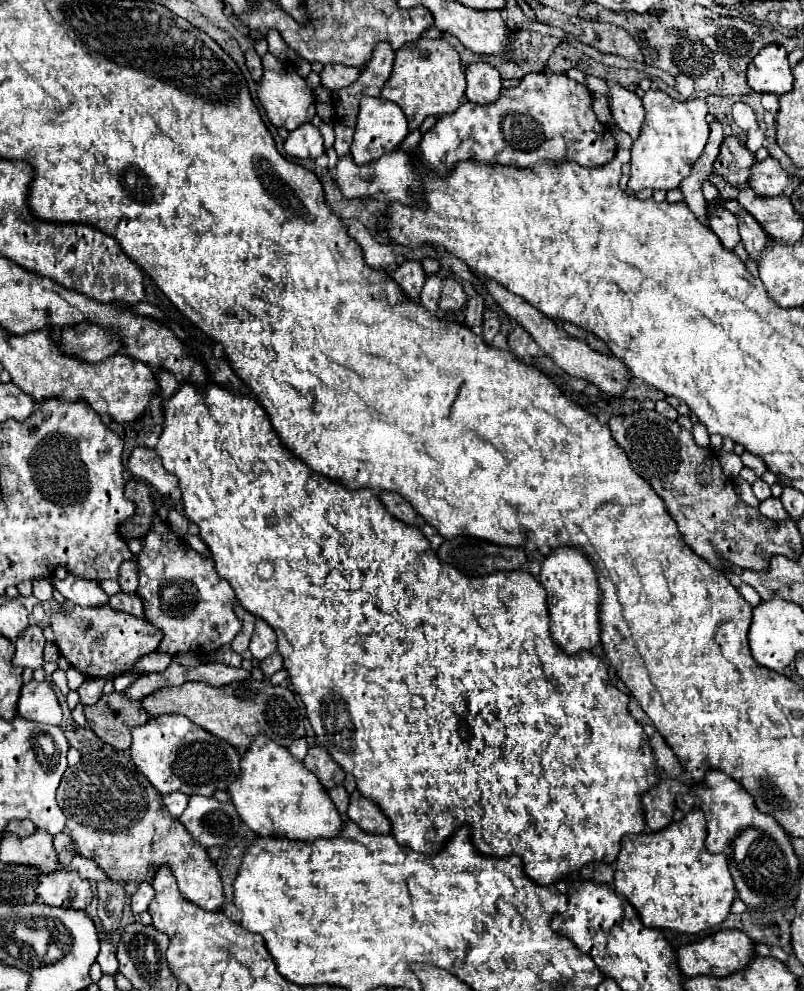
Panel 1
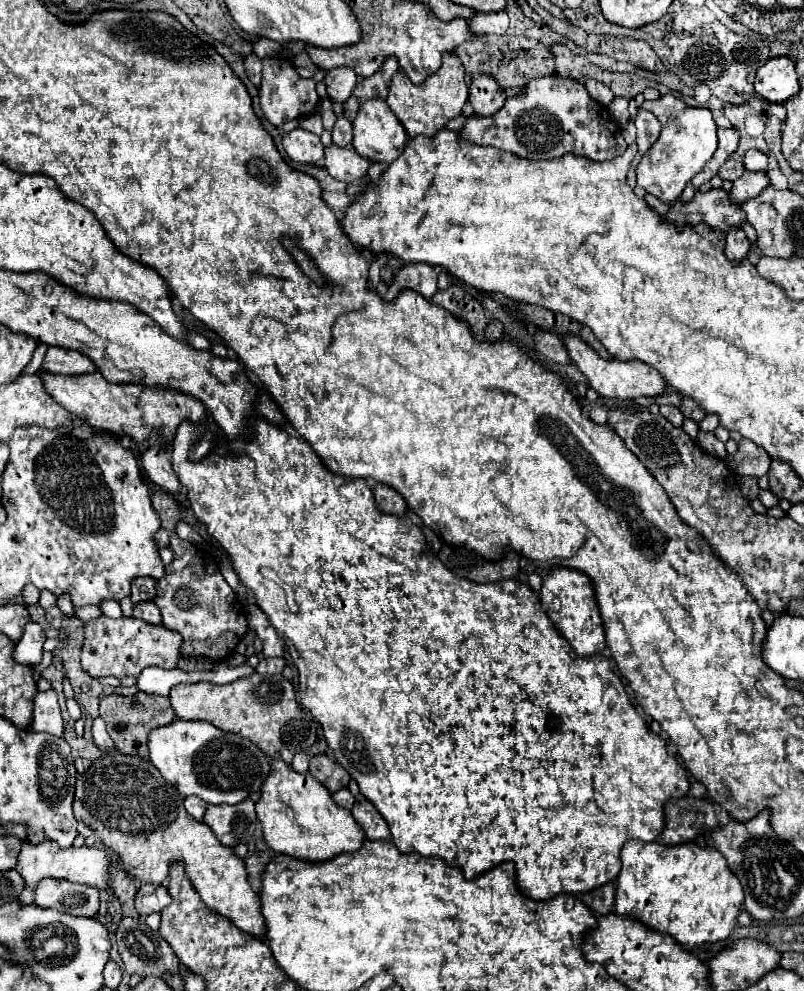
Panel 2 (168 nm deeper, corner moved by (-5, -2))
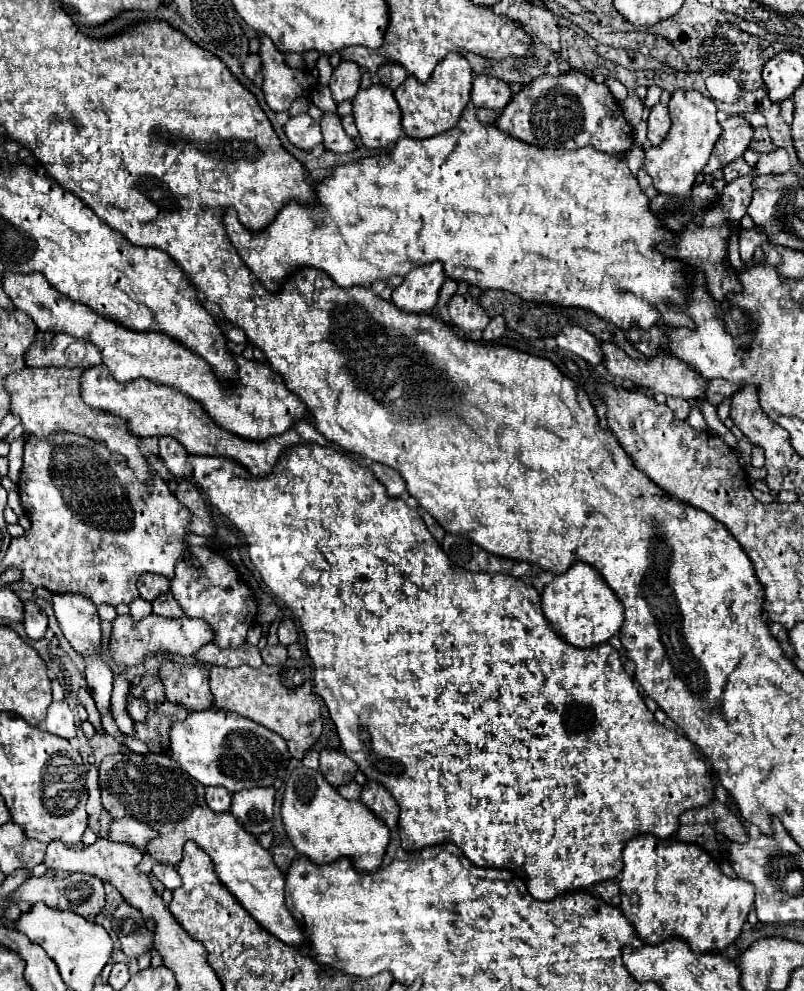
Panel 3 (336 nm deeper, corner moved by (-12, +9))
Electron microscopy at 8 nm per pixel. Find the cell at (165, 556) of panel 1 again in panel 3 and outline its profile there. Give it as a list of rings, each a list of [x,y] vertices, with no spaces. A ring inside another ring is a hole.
[[[206,545],[190,547],[190,555],[176,563],[176,577],[170,581],[170,593],[174,595],[186,617],[198,617],[210,625],[216,647],[238,647],[246,641],[246,631],[256,619],[256,601],[252,599],[252,591],[244,581],[240,581],[232,565],[214,549]]]

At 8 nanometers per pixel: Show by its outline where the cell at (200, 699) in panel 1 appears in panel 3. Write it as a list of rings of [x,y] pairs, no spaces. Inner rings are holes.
[[[288,659],[282,665],[268,667],[262,665],[258,669],[250,665],[240,665],[234,669],[228,667],[210,667],[210,691],[214,709],[238,713],[246,719],[252,719],[266,729],[278,733],[294,759],[302,759],[310,745],[322,733],[320,719],[320,703],[312,691],[312,667],[306,661]]]

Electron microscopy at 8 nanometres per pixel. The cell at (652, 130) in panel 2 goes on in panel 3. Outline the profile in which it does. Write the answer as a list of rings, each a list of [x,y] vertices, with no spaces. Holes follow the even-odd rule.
[[[656,103],[648,115],[648,139],[652,145],[660,145],[670,129],[670,117],[666,103]]]

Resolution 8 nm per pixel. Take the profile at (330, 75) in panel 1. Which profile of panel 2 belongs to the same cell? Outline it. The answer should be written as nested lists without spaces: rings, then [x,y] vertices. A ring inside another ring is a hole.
[[[337,68],[333,72],[327,72],[325,76],[325,86],[331,102],[343,104],[351,96],[355,84],[357,84],[357,74],[349,68]]]

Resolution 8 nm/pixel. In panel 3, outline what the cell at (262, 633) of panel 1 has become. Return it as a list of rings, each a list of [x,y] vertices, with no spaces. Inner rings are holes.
[[[284,617],[284,619],[280,621],[280,625],[278,625],[278,639],[280,639],[280,643],[282,643],[284,647],[296,643],[296,639],[298,639],[298,631],[296,631],[296,625],[294,625],[292,619]]]

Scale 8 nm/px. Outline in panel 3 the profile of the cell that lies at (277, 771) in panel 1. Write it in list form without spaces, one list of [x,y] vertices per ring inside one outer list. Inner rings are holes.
[[[298,767],[286,781],[282,799],[282,823],[288,839],[300,855],[306,855],[314,863],[332,863],[338,857],[352,857],[360,871],[372,871],[380,867],[386,845],[390,841],[390,829],[364,807],[362,801],[348,801],[324,779],[318,769]]]

